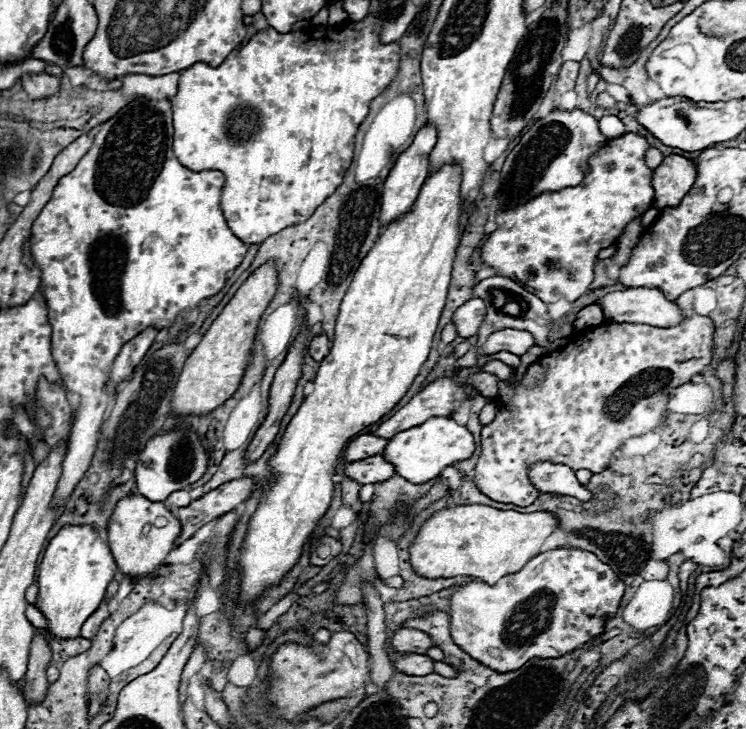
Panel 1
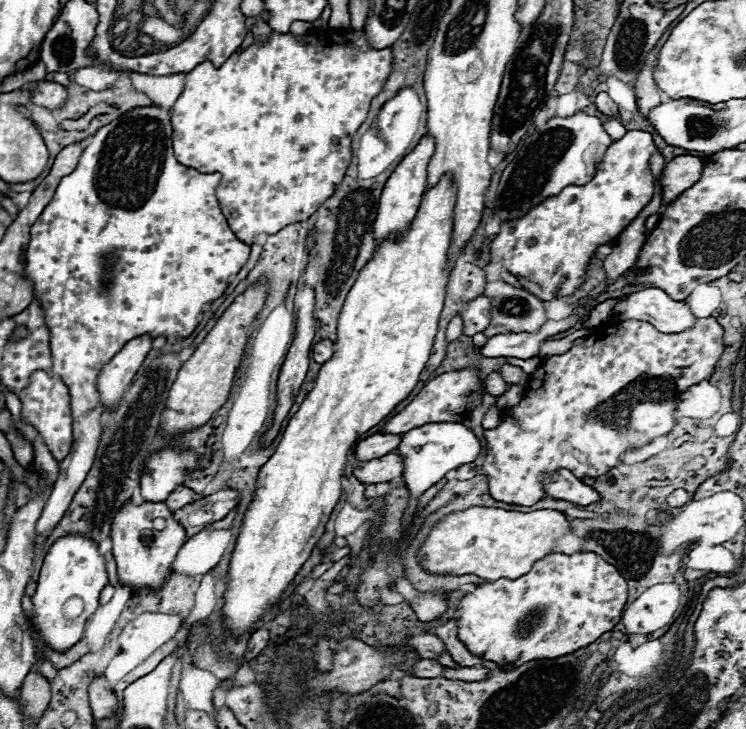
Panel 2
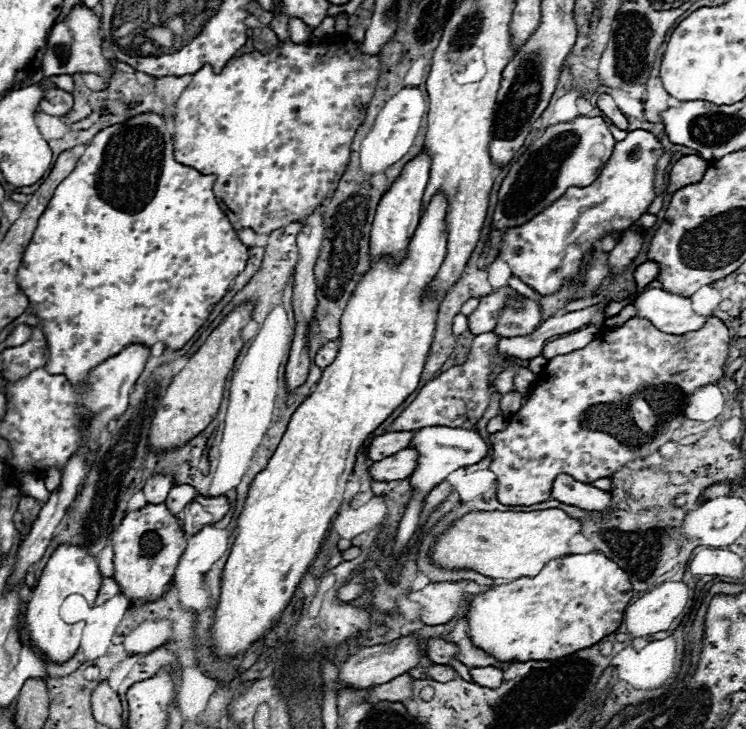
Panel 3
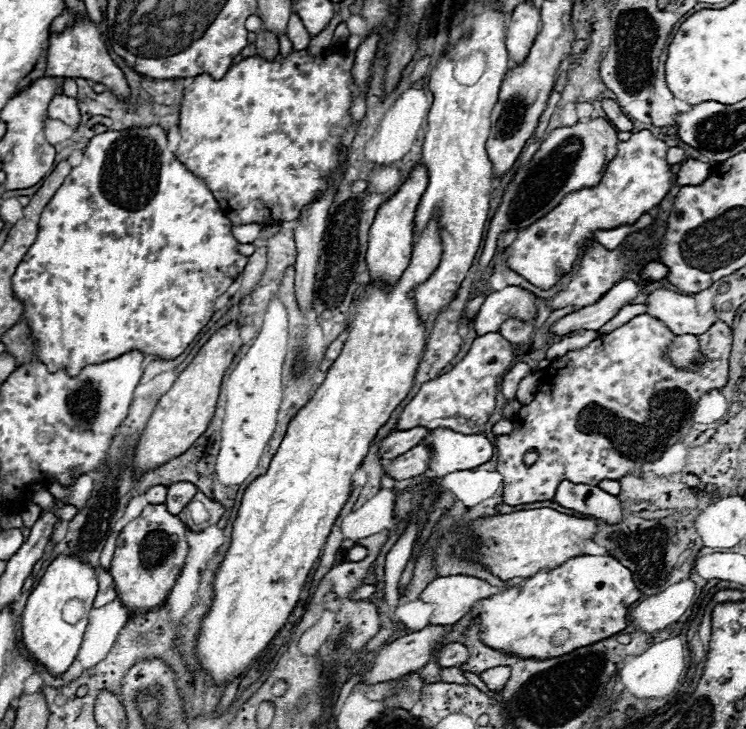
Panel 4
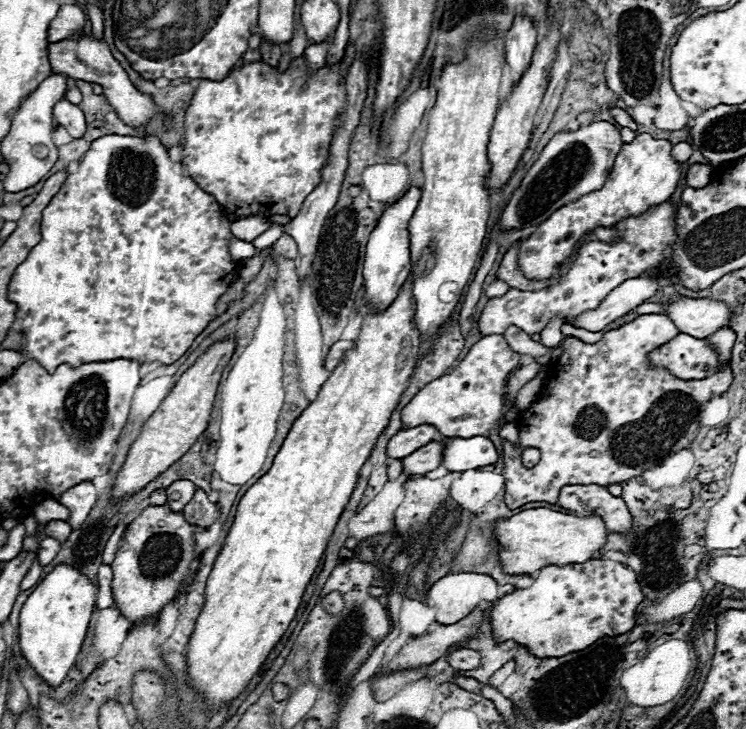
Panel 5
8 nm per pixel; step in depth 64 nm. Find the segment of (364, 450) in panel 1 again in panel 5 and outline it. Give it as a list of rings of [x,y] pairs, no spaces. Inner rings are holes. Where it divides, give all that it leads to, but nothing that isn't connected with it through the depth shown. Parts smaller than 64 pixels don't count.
[[[428,424],[406,428],[406,430],[396,432],[390,438],[386,454],[388,454],[388,458],[404,458],[410,452],[418,450],[420,446],[424,446],[428,442],[434,442],[438,438],[440,438],[440,432],[434,426],[428,426]]]

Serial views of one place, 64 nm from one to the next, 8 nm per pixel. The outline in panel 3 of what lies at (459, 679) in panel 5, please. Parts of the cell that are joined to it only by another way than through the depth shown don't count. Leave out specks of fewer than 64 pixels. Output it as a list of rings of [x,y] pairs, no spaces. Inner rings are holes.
[[[430,664],[426,668],[426,676],[432,678],[432,680],[438,680],[438,682],[448,682],[448,680],[458,678],[456,670],[452,670],[452,668],[444,666],[444,664]]]

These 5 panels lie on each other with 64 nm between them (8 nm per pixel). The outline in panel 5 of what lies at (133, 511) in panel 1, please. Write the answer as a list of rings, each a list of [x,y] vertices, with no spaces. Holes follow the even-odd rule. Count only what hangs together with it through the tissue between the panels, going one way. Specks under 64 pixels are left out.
[[[168,504],[162,506],[148,506],[134,522],[128,524],[128,528],[122,534],[118,552],[112,566],[114,580],[112,580],[112,594],[114,604],[120,608],[120,612],[132,622],[140,622],[148,616],[158,616],[162,608],[174,600],[182,580],[190,574],[190,560],[194,560],[194,534],[198,528],[188,524],[184,520],[182,512],[172,512]]]

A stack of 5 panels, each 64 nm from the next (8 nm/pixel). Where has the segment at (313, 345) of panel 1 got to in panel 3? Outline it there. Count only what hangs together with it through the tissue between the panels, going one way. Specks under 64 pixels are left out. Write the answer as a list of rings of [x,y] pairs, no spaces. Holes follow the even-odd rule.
[[[326,342],[314,356],[314,362],[320,366],[320,368],[326,368],[334,358],[336,358],[336,352],[338,352],[338,344],[336,342]]]

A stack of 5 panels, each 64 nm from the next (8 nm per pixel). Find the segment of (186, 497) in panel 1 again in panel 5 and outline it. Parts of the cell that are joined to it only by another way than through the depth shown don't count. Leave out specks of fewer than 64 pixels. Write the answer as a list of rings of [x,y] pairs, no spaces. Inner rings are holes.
[[[178,480],[174,484],[170,484],[166,488],[166,494],[168,494],[168,506],[174,510],[174,512],[180,512],[194,496],[196,492],[196,486],[190,482],[190,480]]]

